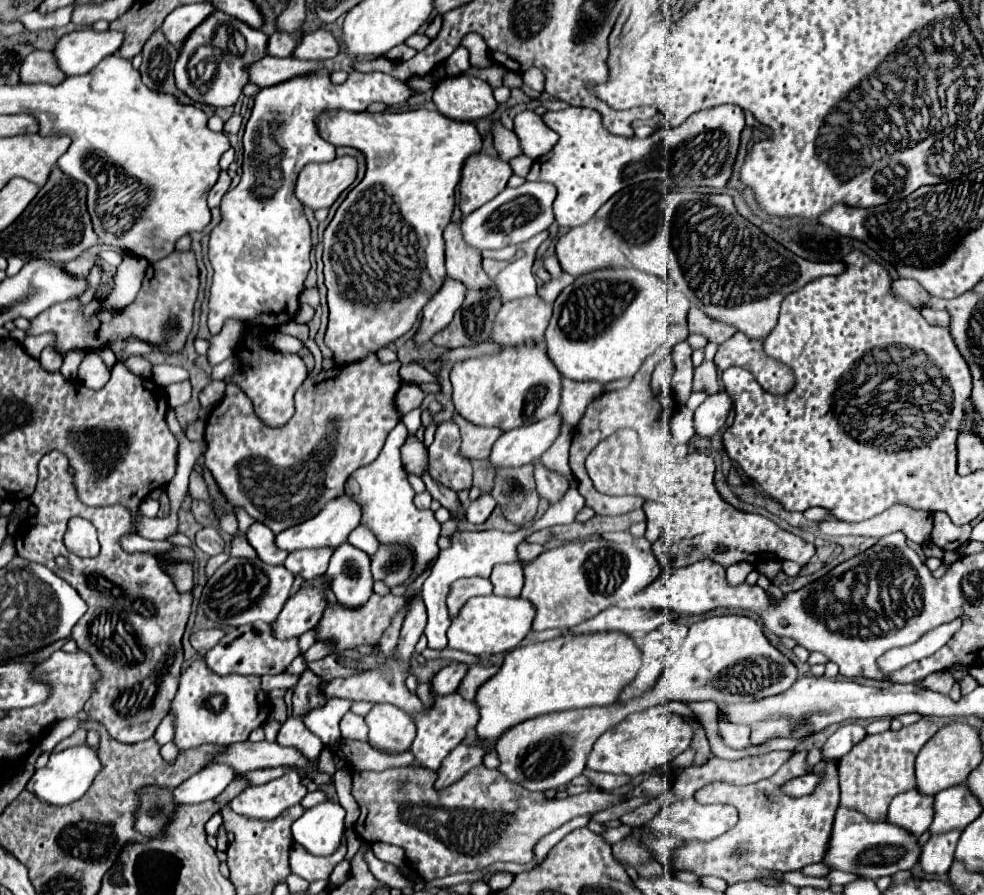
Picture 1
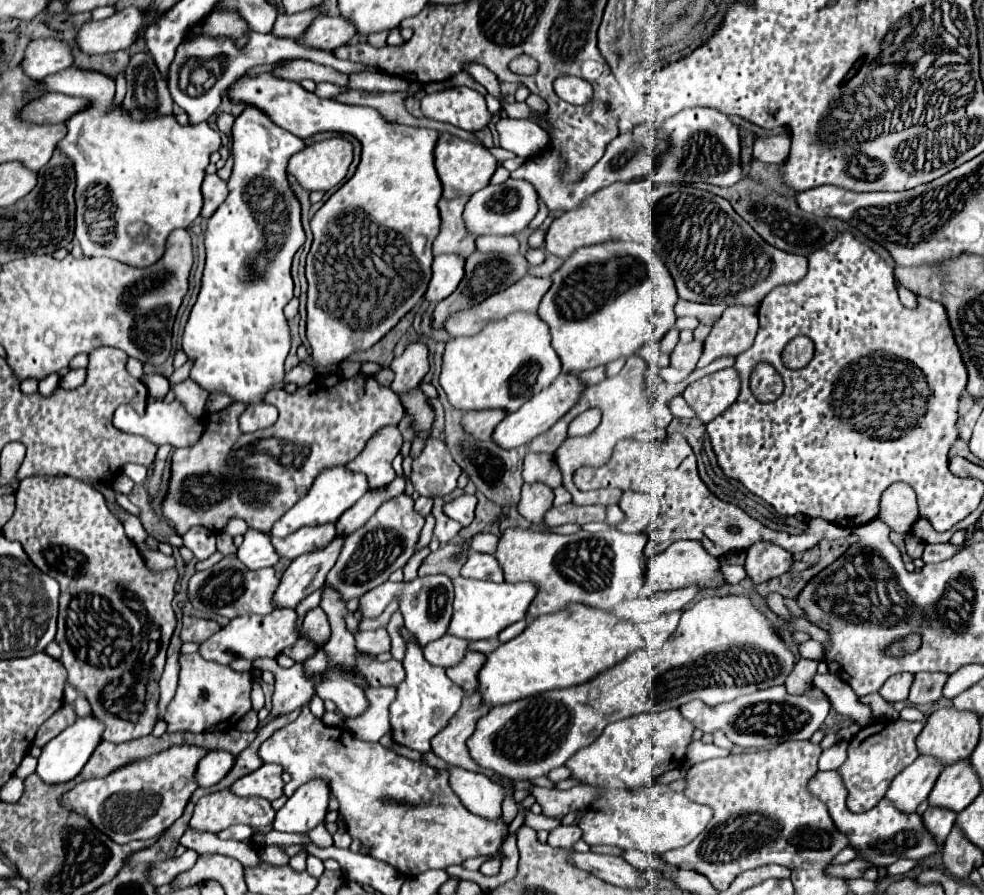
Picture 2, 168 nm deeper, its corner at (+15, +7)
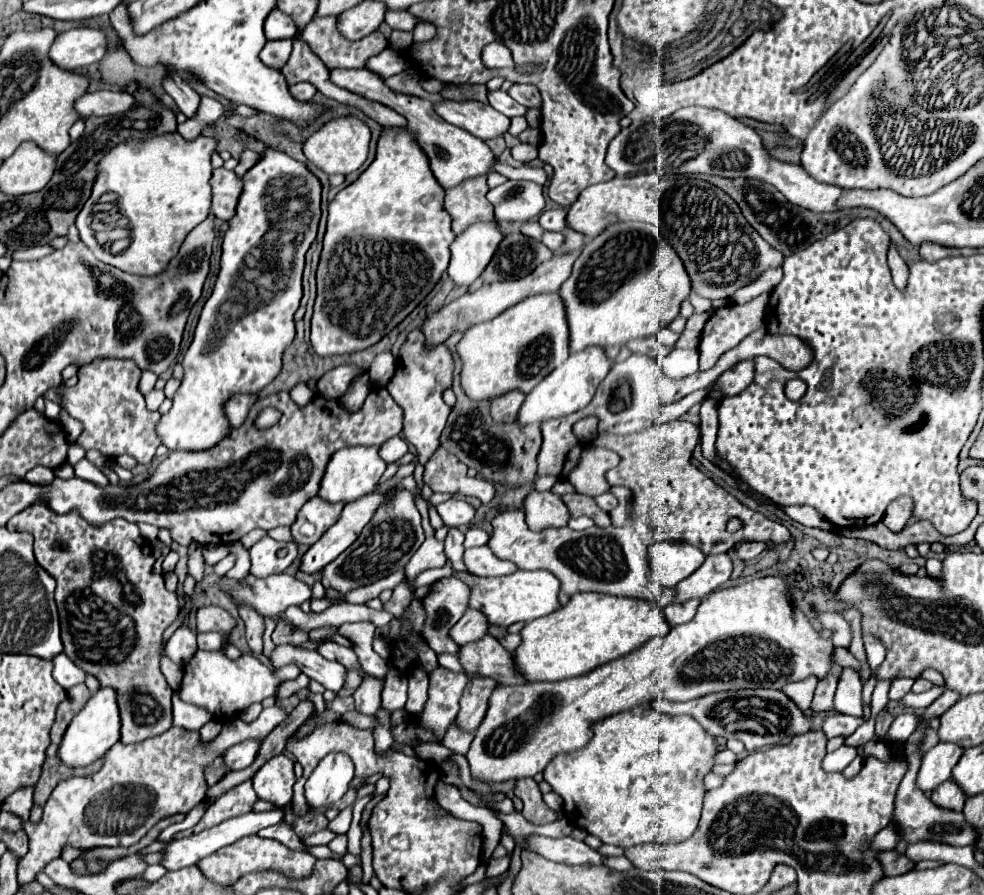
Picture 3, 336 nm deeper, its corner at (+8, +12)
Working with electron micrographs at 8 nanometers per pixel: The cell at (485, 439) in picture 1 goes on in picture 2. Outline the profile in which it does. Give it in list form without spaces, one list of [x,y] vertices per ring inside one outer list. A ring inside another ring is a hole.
[[[489,409],[489,411],[467,411],[461,417],[461,427],[471,437],[477,437],[477,441],[487,441],[497,427],[497,423],[505,417],[505,411]]]

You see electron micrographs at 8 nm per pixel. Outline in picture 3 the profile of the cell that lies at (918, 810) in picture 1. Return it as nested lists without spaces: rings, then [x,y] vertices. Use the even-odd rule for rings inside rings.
[[[938,742],[936,746],[932,746],[922,758],[922,766],[916,780],[918,788],[926,792],[946,782],[952,776],[952,768],[960,760],[962,752],[962,746],[952,742]]]

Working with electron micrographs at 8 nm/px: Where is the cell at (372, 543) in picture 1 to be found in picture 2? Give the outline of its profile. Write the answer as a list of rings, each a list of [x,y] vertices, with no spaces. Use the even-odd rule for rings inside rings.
[[[397,477],[387,489],[381,491],[367,491],[351,509],[347,509],[339,519],[337,519],[337,535],[345,537],[349,533],[355,533],[357,527],[365,525],[369,517],[375,513],[375,509],[381,505],[381,501],[391,499],[395,495],[401,495],[405,491],[405,479]]]

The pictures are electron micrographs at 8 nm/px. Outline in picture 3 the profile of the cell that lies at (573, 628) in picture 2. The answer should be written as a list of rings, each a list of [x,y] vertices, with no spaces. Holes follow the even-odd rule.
[[[588,592],[588,594],[574,594],[570,602],[556,612],[536,618],[528,622],[520,636],[522,644],[514,652],[516,668],[530,680],[566,680],[574,678],[580,674],[588,674],[594,668],[612,662],[620,656],[630,654],[632,650],[640,648],[644,642],[648,642],[654,636],[666,636],[670,632],[670,624],[662,614],[662,608],[658,608],[656,602],[648,600],[636,600],[636,598],[626,598],[626,596],[610,596],[610,594],[598,594],[598,592]]]

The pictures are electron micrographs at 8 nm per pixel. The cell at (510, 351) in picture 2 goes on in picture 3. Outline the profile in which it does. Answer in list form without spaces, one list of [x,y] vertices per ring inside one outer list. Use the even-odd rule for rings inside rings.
[[[544,292],[530,296],[530,300],[508,308],[508,312],[466,330],[458,344],[458,354],[464,364],[460,382],[472,400],[496,398],[510,390],[528,394],[546,374],[568,358],[568,350],[568,320],[560,294]]]

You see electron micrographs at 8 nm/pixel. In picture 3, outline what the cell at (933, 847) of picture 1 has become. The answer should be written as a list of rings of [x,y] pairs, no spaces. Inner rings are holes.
[[[946,780],[944,784],[940,784],[934,792],[932,792],[932,802],[940,808],[948,808],[948,810],[962,810],[966,796],[962,792],[962,788],[954,782],[954,780]]]

